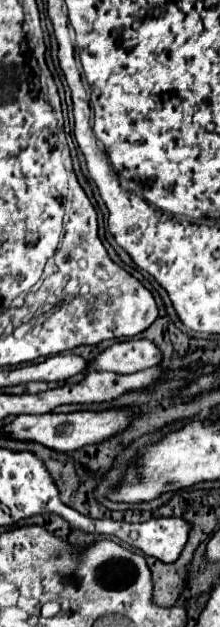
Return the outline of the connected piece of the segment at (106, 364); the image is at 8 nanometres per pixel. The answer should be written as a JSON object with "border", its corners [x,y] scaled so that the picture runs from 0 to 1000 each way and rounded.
{"border":[[[632,539],[632,542],[514,549],[477,561],[459,561],[432,577],[414,577],[405,590],[432,587],[432,590],[532,593],[532,596],[595,596],[595,593],[714,584],[732,574],[741,565],[686,542]]]}

